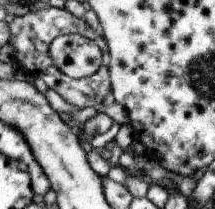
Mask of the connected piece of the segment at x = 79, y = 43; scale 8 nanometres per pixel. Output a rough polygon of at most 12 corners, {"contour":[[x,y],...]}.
{"contour":[[85,34],[48,45],[56,68],[73,79],[93,75],[102,51]]}

